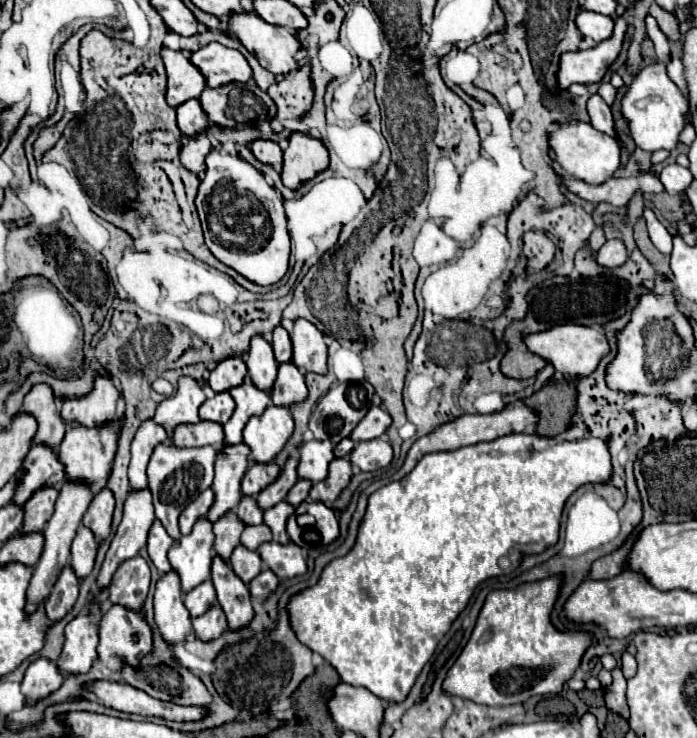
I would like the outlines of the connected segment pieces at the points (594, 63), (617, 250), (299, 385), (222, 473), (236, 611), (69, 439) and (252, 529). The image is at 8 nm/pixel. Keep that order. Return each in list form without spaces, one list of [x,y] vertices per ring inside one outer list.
[[[616,16],[612,36],[602,40],[596,48],[578,50],[578,52],[564,52],[558,62],[554,90],[568,88],[570,84],[600,82],[606,68],[614,62],[614,58],[620,52],[624,30],[626,30],[624,18]]]
[[[608,240],[596,252],[596,262],[598,262],[598,266],[604,266],[604,268],[618,268],[626,260],[628,260],[628,252],[626,252],[622,240]]]
[[[280,364],[278,376],[272,386],[272,402],[280,406],[290,406],[296,402],[302,402],[306,398],[308,390],[304,384],[304,374],[292,364]]]
[[[222,444],[216,454],[216,478],[212,484],[214,504],[208,510],[208,520],[216,520],[226,510],[234,510],[240,502],[240,476],[244,476],[250,464],[250,448],[240,444]]]
[[[218,554],[212,560],[212,582],[218,594],[218,602],[226,612],[228,626],[232,630],[246,628],[254,616],[248,586],[234,574],[230,564]]]
[[[122,418],[112,420],[108,424],[92,426],[92,428],[84,426],[84,424],[78,424],[78,422],[70,422],[68,432],[64,434],[64,440],[58,448],[60,460],[62,460],[64,470],[66,470],[66,478],[78,480],[78,482],[88,482],[88,484],[96,484],[98,480],[108,478],[108,474],[112,470],[112,460],[116,456],[122,424],[124,424]]]
[[[248,524],[242,532],[242,538],[240,538],[240,542],[250,550],[256,550],[260,544],[270,542],[270,540],[272,540],[272,532],[266,524],[256,524],[256,526]]]

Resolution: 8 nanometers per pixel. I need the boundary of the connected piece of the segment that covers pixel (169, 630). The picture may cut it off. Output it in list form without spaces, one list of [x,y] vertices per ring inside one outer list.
[[[174,568],[162,574],[156,582],[154,612],[158,630],[172,648],[186,640],[190,632],[190,614],[182,602],[180,574]]]

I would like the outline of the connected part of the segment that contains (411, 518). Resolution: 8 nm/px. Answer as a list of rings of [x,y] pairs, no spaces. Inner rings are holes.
[[[508,434],[508,436],[502,436],[498,440],[458,448],[454,452],[426,454],[414,466],[414,470],[408,476],[404,476],[398,482],[390,482],[390,484],[386,484],[380,490],[370,494],[366,514],[364,514],[364,518],[358,526],[358,536],[356,536],[356,542],[350,548],[350,552],[342,558],[334,558],[332,562],[328,562],[324,566],[322,576],[316,582],[316,586],[310,586],[310,588],[290,596],[290,600],[286,602],[290,626],[294,628],[298,640],[302,644],[306,644],[312,652],[320,654],[326,662],[330,662],[334,666],[334,670],[340,674],[342,682],[352,684],[352,686],[368,688],[372,694],[380,696],[382,700],[400,702],[408,696],[412,684],[416,682],[416,676],[420,674],[424,664],[432,658],[438,642],[450,630],[456,616],[466,608],[474,588],[480,582],[484,582],[486,578],[504,576],[504,574],[514,572],[520,566],[524,556],[538,554],[538,552],[544,552],[546,548],[554,546],[558,542],[560,516],[562,516],[562,508],[564,508],[564,502],[568,500],[568,496],[574,490],[578,490],[580,486],[588,484],[588,482],[608,482],[610,472],[612,472],[612,464],[610,464],[608,448],[606,448],[604,440],[596,440],[596,438],[584,438],[584,440],[554,444],[552,440],[540,438],[540,436],[534,436],[534,434]]]

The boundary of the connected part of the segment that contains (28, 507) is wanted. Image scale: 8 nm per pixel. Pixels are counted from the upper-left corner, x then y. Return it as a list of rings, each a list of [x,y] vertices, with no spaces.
[[[40,488],[36,490],[30,500],[24,504],[24,526],[22,532],[38,532],[54,514],[54,504],[58,498],[56,488]]]

